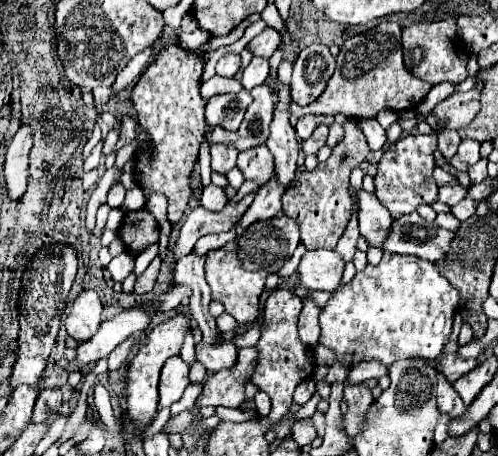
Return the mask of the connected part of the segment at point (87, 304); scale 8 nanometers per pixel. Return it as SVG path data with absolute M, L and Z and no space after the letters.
M82 291L64 311L64 327L78 343L88 341L100 327L102 301L96 291Z

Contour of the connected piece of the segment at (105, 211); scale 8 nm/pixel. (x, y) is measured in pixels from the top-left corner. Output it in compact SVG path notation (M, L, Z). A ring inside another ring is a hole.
M106 203L99 207L96 215L96 226L92 231L92 234L94 236L101 237L104 227L106 225L110 210L111 208Z

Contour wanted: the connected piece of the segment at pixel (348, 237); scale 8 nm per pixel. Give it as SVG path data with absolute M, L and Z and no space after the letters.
M354 203L354 215L352 215L352 221L350 221L350 225L348 225L348 227L346 227L346 231L344 231L344 237L338 241L338 245L336 245L336 249L334 249L334 251L344 259L344 263L352 261L352 257L354 257L354 253L356 253L358 237L360 237L360 233L358 233L356 203Z

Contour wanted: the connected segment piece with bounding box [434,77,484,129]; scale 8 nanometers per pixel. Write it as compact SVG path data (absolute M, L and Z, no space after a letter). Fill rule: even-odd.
M476 77L476 85L466 93L454 93L452 97L444 99L434 107L434 115L446 129L462 129L466 127L480 111L480 93L482 93L482 79Z

